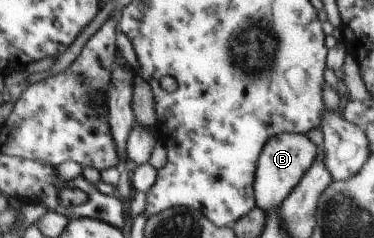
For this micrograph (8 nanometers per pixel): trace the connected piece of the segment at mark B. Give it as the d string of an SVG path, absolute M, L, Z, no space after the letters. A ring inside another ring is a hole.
M281 132L280 135L271 136L258 157L254 181L256 205L266 212L279 208L312 166L318 152L319 148L309 140L307 134Z

